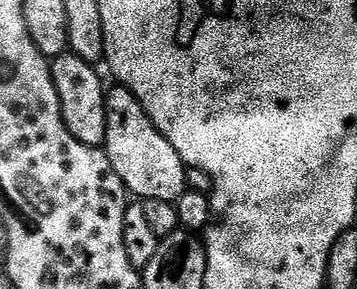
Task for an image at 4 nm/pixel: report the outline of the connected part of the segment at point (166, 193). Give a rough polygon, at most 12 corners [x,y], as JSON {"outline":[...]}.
{"outline":[[125,85],[107,90],[106,139],[133,198],[175,202],[188,169]]}

